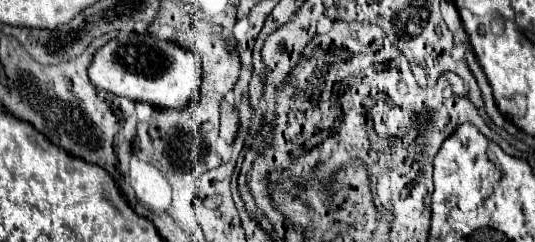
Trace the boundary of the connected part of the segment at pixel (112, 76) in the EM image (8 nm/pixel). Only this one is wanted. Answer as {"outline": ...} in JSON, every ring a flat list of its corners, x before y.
{"outline":[[131,32,109,40,97,50,89,68,89,78,97,88,117,96,149,102,157,108,183,108,201,94,203,62,197,52,181,48,175,42,153,38,151,34]]}

